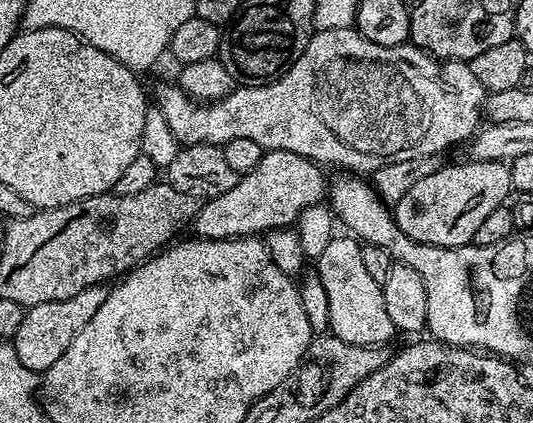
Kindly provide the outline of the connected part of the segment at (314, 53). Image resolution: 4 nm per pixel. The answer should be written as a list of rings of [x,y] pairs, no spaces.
[[[350,27],[342,30],[313,31],[310,42],[303,54],[290,66],[288,73],[285,76],[279,76],[273,84],[236,86],[233,87],[229,96],[223,96],[221,100],[211,102],[192,100],[182,91],[179,83],[160,84],[156,88],[154,104],[166,118],[170,130],[181,146],[185,144],[218,144],[223,146],[226,142],[230,142],[230,138],[250,138],[253,142],[258,142],[258,146],[262,146],[266,150],[286,150],[287,152],[304,156],[308,160],[315,160],[321,166],[337,164],[338,167],[344,168],[340,170],[347,170],[352,174],[371,174],[390,162],[406,162],[410,158],[422,158],[423,156],[440,156],[444,154],[444,151],[451,144],[462,143],[461,145],[463,145],[481,127],[480,116],[482,120],[485,99],[484,87],[482,82],[478,82],[478,78],[474,78],[471,63],[462,60],[445,60],[441,62],[435,56],[429,56],[427,52],[424,52],[411,42],[399,44],[398,46],[378,46],[378,42],[370,42],[361,32],[357,32],[355,27]]]

